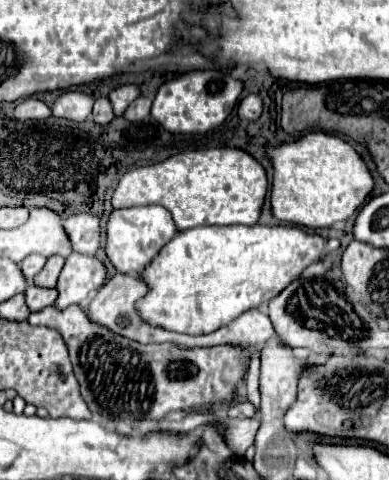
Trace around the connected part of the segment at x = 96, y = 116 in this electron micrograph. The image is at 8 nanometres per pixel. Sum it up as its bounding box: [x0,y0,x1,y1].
[93,97,115,125]

